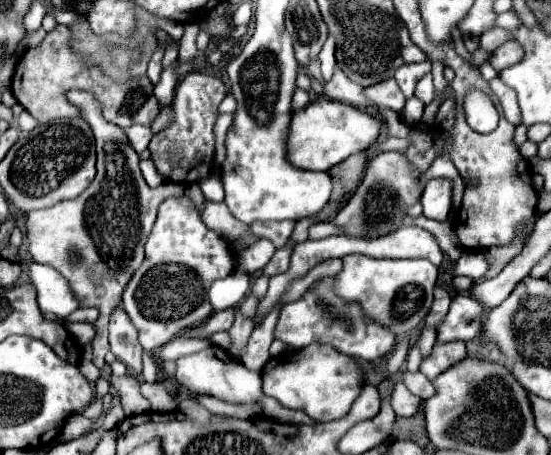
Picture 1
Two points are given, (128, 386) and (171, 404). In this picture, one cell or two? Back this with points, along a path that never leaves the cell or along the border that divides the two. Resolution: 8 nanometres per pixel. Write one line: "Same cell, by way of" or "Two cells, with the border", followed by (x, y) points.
Two cells, with the border (141, 380), (141, 392), (143, 394), (143, 397), (145, 397), (145, 399), (148, 399), (149, 403), (151, 403), (152, 412)

